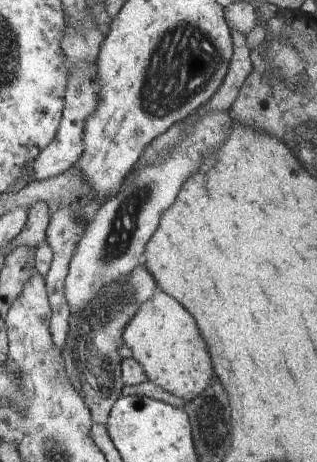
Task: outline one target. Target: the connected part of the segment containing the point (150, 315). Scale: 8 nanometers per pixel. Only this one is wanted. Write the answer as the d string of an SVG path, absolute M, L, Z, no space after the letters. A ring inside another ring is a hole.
M156 289L153 296L139 305L121 339L123 345L131 349L132 356L145 370L148 379L181 399L195 399L213 377L209 351L193 317L161 289Z

